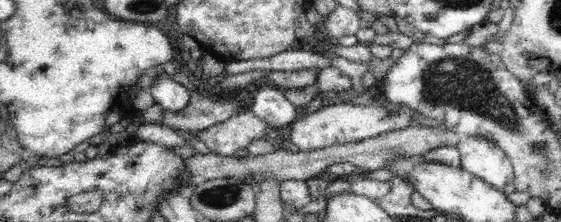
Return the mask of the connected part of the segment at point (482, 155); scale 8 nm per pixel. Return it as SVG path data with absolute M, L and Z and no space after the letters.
M463 136L457 149L461 154L461 169L482 179L502 194L516 192L512 163L497 143L488 138Z

